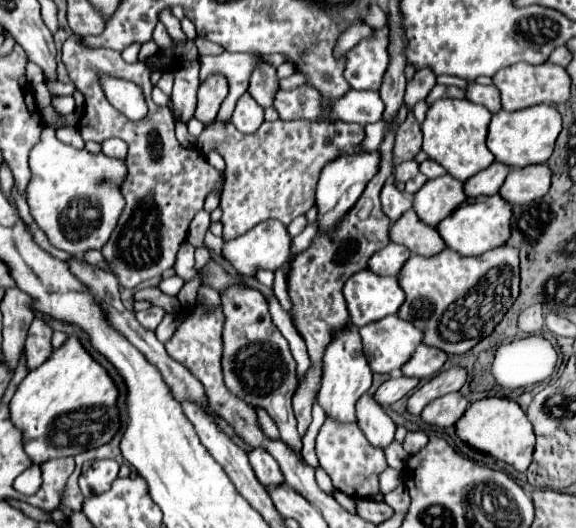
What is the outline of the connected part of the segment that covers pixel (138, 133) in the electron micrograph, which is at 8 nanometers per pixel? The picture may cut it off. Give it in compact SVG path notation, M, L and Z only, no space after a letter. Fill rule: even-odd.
M71 35L63 45L63 63L75 87L85 95L85 113L79 121L81 137L97 143L119 137L129 145L129 155L125 159L127 177L121 183L121 195L125 197L127 205L113 239L109 239L109 243L103 247L103 255L113 267L121 285L133 289L143 281L147 283L151 279L159 279L167 269L173 267L179 245L187 239L191 219L203 209L209 193L223 189L223 179L197 149L183 149L179 145L169 107L159 107L151 101L153 85L149 81L149 69L141 61L129 65L121 59L119 51L85 51L79 37ZM99 71L137 83L145 93L149 113L141 121L129 121L123 113L119 113L99 87Z

